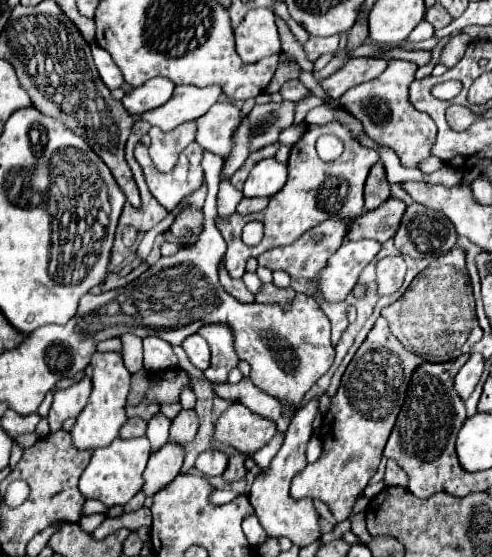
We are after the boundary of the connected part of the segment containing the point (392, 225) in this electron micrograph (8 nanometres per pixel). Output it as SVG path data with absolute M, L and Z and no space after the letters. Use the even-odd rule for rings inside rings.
M388 198L376 210L366 212L364 216L352 220L348 224L346 240L370 238L370 240L376 240L376 242L384 244L388 238L392 238L396 234L396 228L402 220L404 210L406 210L404 202L400 202L396 198Z

